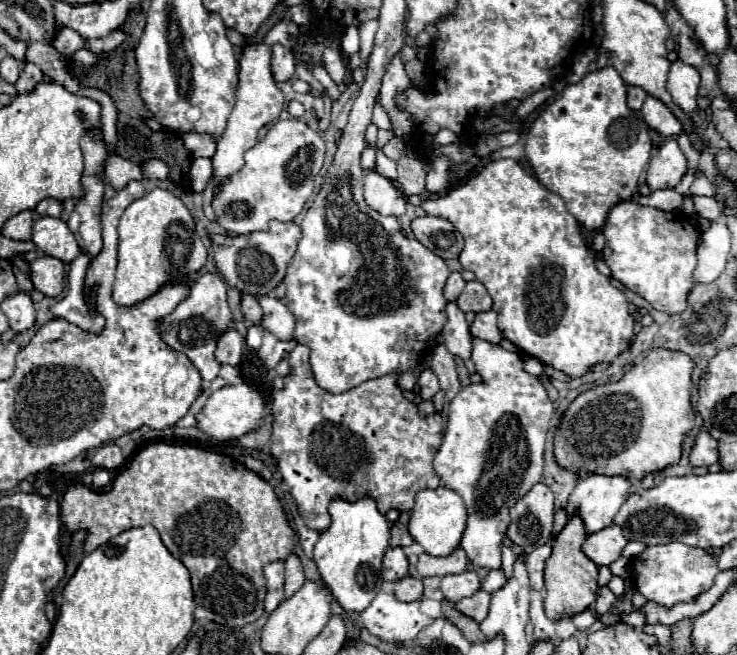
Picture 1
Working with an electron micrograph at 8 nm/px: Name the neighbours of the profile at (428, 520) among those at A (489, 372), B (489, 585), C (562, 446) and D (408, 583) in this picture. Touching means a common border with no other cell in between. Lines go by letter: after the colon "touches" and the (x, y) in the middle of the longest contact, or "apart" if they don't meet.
A: touches (464, 505)
B: apart
C: apart
D: apart

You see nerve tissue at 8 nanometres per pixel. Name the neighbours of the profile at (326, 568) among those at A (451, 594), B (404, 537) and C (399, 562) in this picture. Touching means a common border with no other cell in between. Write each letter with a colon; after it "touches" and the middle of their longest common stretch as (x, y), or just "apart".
A: apart
B: touches (390, 535)
C: touches (381, 563)

